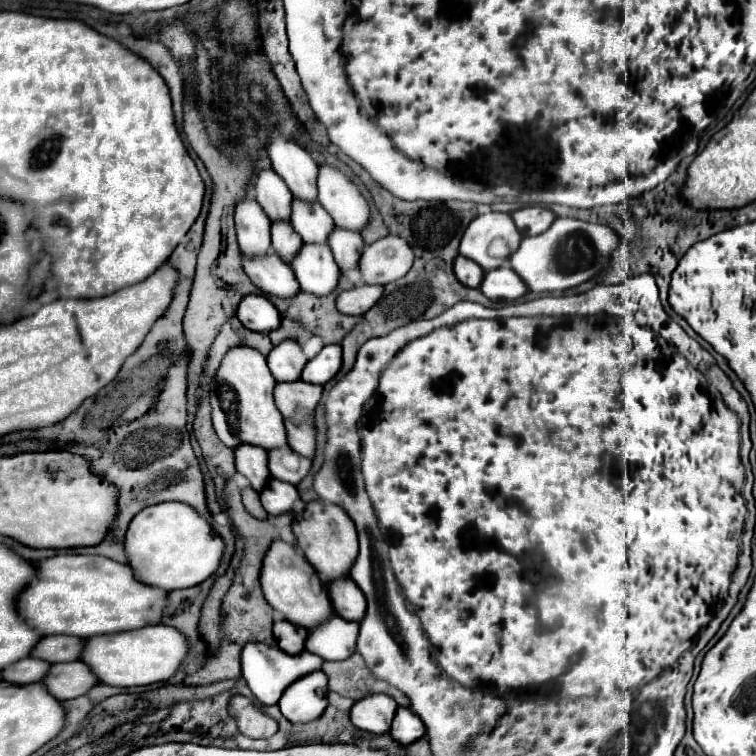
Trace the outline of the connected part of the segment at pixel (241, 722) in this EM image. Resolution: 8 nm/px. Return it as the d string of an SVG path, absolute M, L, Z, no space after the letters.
M233 695L229 699L229 715L237 721L239 731L251 739L267 739L277 733L277 721L265 715L251 699L243 695Z

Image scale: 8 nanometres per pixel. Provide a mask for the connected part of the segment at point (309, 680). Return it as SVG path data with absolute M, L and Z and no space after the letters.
M313 671L287 687L279 699L281 713L291 723L309 723L317 719L327 707L327 677L323 671Z

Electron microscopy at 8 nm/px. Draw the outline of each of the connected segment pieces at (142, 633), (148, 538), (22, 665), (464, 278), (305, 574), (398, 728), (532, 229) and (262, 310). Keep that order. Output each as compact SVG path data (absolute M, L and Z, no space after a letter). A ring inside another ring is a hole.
M149 625L133 631L95 635L91 639L85 639L79 661L83 661L103 685L135 687L171 679L181 661L185 659L187 651L189 643L181 631L167 625Z
M159 503L139 511L139 515L131 519L125 533L125 553L129 565L135 569L137 581L169 593L199 585L211 577L219 567L223 541L213 533L211 525L185 503Z
M27 657L11 667L5 667L1 671L1 675L3 675L3 681L9 681L9 683L19 683L19 685L33 683L33 681L37 683L47 675L49 667L51 665L47 665L47 663L39 663L39 659Z
M457 255L455 263L453 263L453 273L459 279L459 283L463 283L467 287L479 287L479 283L483 281L483 269L475 261L471 261L463 255Z
M281 539L273 541L271 547L265 553L265 559L263 559L263 569L261 569L261 575L259 575L259 583L261 583L261 589L263 589L263 595L265 595L267 603L275 611L285 615L287 621L291 621L299 627L311 629L311 627L323 623L333 613L333 608L327 593L325 593L325 583L319 581L315 569L307 563L307 559L303 559L295 551L297 551L295 545L289 545ZM285 557L293 559L291 567L281 563L281 559L285 559Z
M399 709L395 713L395 723L391 725L389 733L399 745L405 747L405 745L419 741L425 735L425 727L417 715L411 715L409 709Z
M523 207L511 213L521 235L539 235L539 231L547 231L551 227L555 215L545 207Z
M245 295L237 309L239 321L249 327L251 331L265 331L269 333L281 323L281 315L275 309L275 305L265 295Z

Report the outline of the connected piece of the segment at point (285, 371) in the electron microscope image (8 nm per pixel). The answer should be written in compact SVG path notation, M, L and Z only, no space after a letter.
M285 339L271 349L267 363L277 381L297 381L307 363L307 357L303 355L297 341Z

